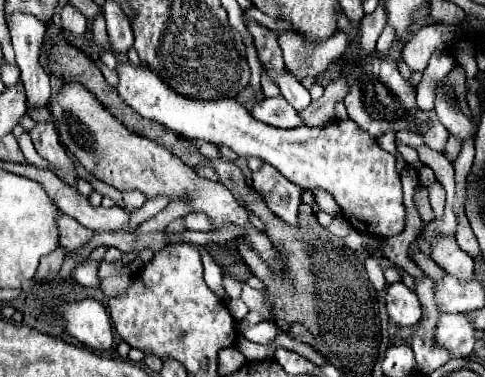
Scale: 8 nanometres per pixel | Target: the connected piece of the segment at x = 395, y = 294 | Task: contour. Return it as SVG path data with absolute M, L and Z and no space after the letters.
M394 282L388 286L386 308L396 326L414 326L422 316L418 298L404 282Z

